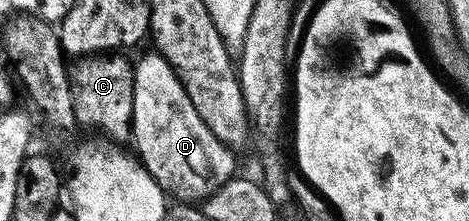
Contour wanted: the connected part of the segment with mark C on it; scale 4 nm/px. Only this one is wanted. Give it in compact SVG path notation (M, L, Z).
M87 58L71 72L75 118L82 129L94 128L109 140L128 141L133 123L133 64L117 58Z

